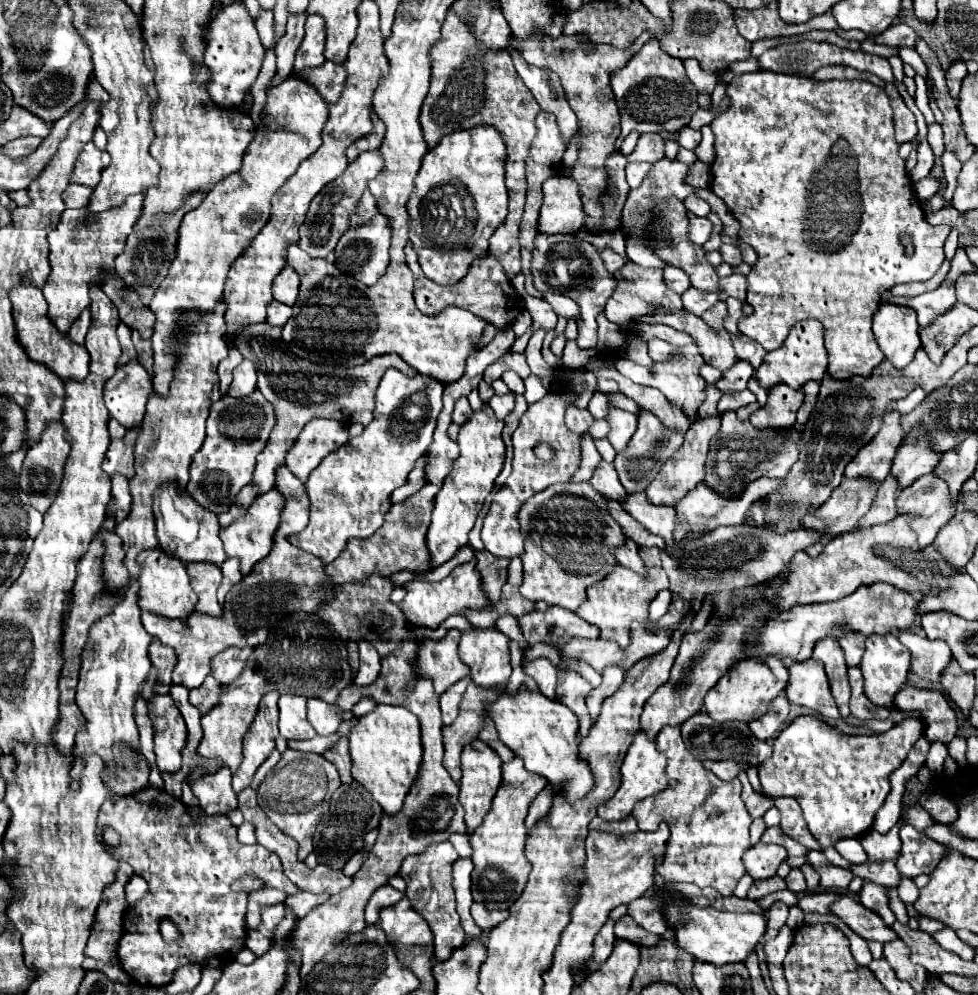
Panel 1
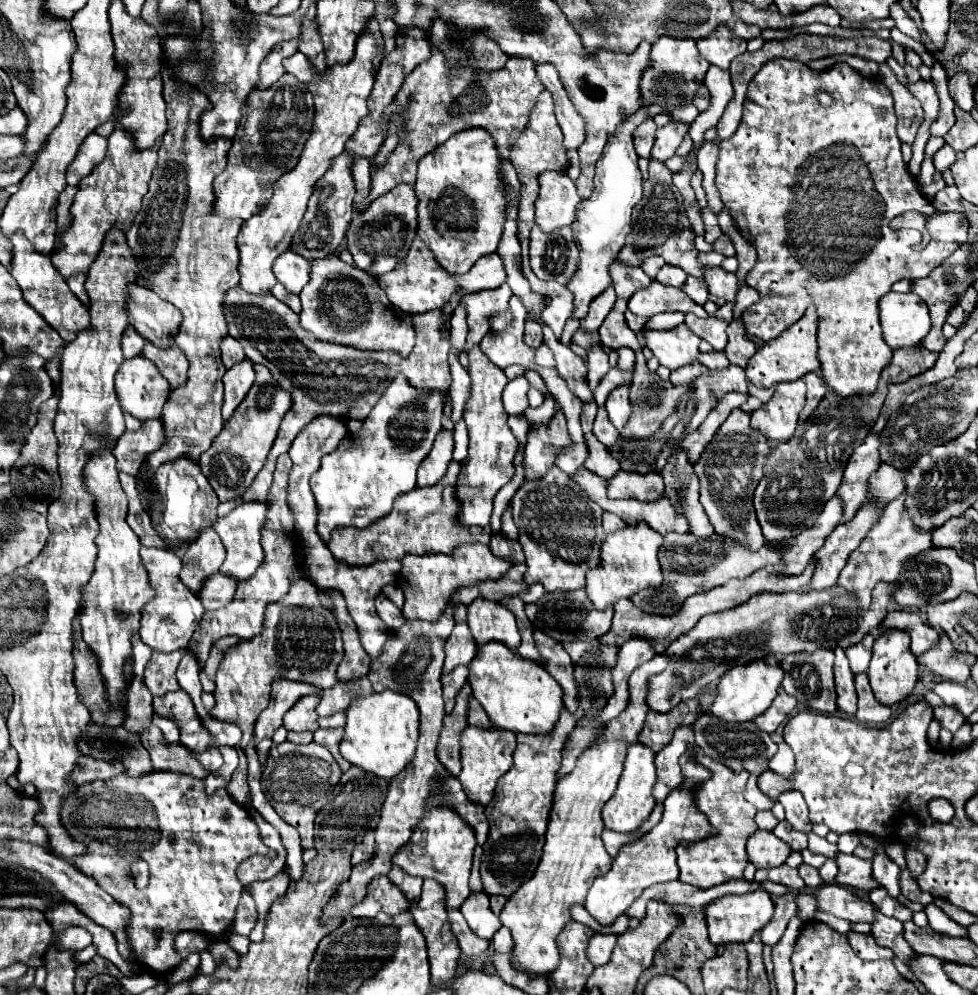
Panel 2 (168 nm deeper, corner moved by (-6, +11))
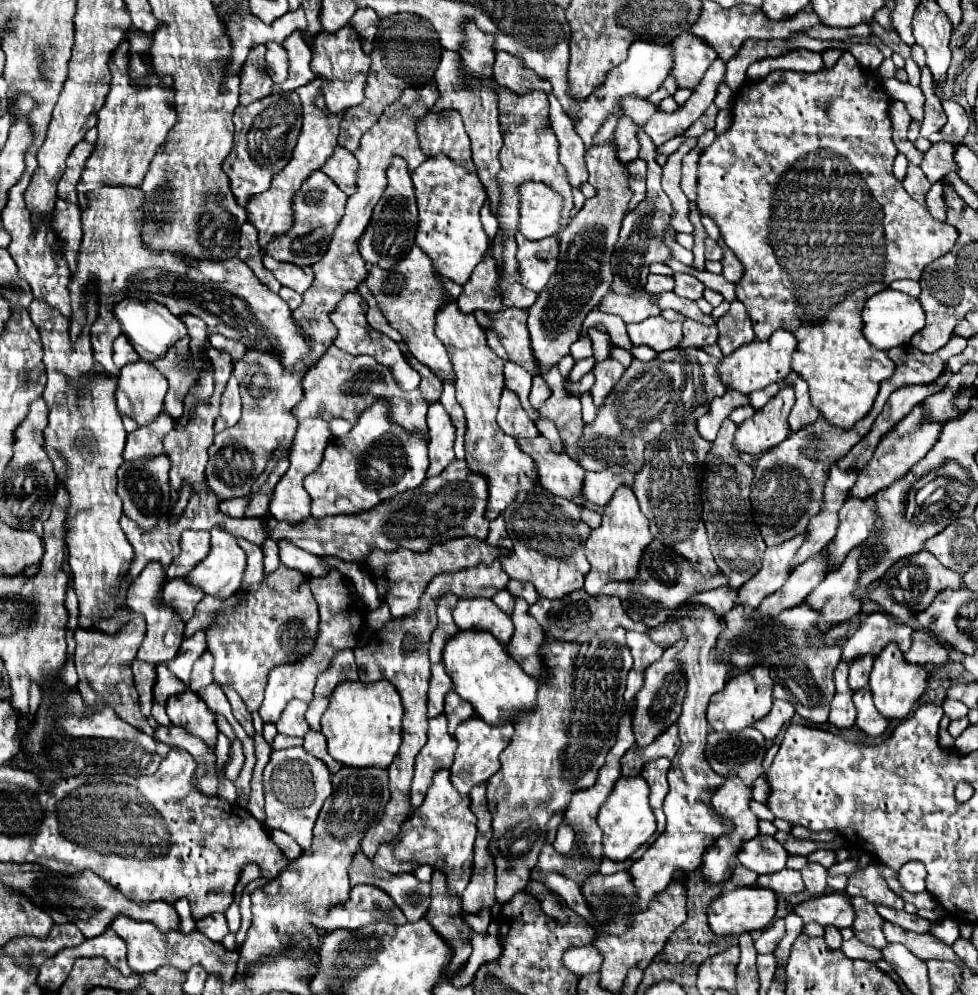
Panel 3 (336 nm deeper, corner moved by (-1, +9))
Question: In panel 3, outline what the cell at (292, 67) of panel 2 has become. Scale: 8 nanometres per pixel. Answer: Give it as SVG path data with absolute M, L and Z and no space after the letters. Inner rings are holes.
M273 43L273 45L267 45L267 49L269 49L267 55L265 55L265 59L267 59L267 73L269 73L269 77L275 83L283 83L287 79L287 69L289 69L285 47Z

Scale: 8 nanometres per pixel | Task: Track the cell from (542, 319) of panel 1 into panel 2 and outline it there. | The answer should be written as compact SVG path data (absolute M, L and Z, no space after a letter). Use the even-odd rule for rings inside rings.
M544 325L544 343L554 351L556 357L556 369L562 375L562 379L568 383L568 389L582 401L590 401L592 399L592 391L588 387L586 381L586 363L582 359L580 365L580 357L576 353L572 353L566 345L562 345L560 341L556 341L552 329L548 325Z

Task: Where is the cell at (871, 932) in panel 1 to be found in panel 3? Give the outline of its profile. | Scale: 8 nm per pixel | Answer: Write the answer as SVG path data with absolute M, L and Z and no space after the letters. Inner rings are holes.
M827 893L821 897L813 897L795 905L793 909L805 923L817 921L819 925L835 925L837 929L851 927L855 921L855 911L849 903L849 897L843 893Z

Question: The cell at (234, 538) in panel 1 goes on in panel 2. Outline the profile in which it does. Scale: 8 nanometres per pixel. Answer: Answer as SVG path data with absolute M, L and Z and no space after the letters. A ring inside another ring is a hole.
M242 503L234 511L230 511L226 517L220 517L218 523L214 523L214 529L218 529L218 535L226 547L226 559L220 567L222 575L230 575L230 579L246 581L254 575L254 571L260 567L264 553L260 545L260 531L264 525L266 515L266 503Z

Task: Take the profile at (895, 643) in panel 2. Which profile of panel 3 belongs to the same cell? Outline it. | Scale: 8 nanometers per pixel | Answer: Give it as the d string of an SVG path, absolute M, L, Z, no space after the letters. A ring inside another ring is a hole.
M889 643L873 659L873 669L871 669L871 677L869 677L869 689L873 693L873 703L875 703L877 711L885 719L905 719L911 713L915 701L923 695L925 685L927 685L927 677L929 677L929 673L923 665L907 663L899 645Z

